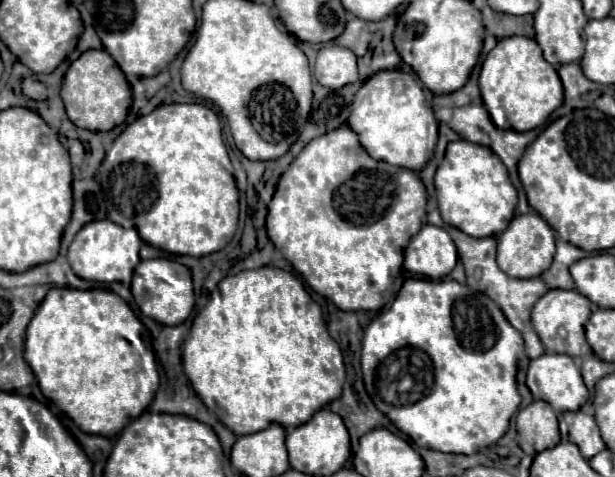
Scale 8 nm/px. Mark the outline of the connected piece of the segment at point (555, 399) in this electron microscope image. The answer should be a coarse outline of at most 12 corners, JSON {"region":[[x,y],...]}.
{"region":[[560,353],[530,361],[526,385],[552,409],[588,399],[580,367]]}

